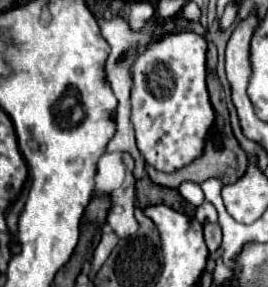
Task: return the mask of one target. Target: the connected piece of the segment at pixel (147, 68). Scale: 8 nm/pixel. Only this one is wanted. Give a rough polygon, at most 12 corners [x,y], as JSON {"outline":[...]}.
{"outline":[[180,32],[132,64],[144,160],[178,170],[202,154],[214,110],[206,40]]}

